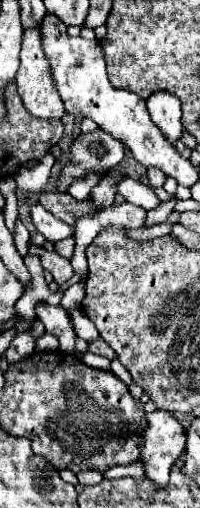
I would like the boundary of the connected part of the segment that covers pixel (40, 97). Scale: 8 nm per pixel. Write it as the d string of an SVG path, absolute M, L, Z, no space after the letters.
M28 28L22 36L22 50L20 50L20 68L16 72L16 84L18 94L30 114L36 118L62 118L64 104L58 96L58 90L52 84L50 78L50 62L46 60L46 54L42 52L42 32L40 28Z

